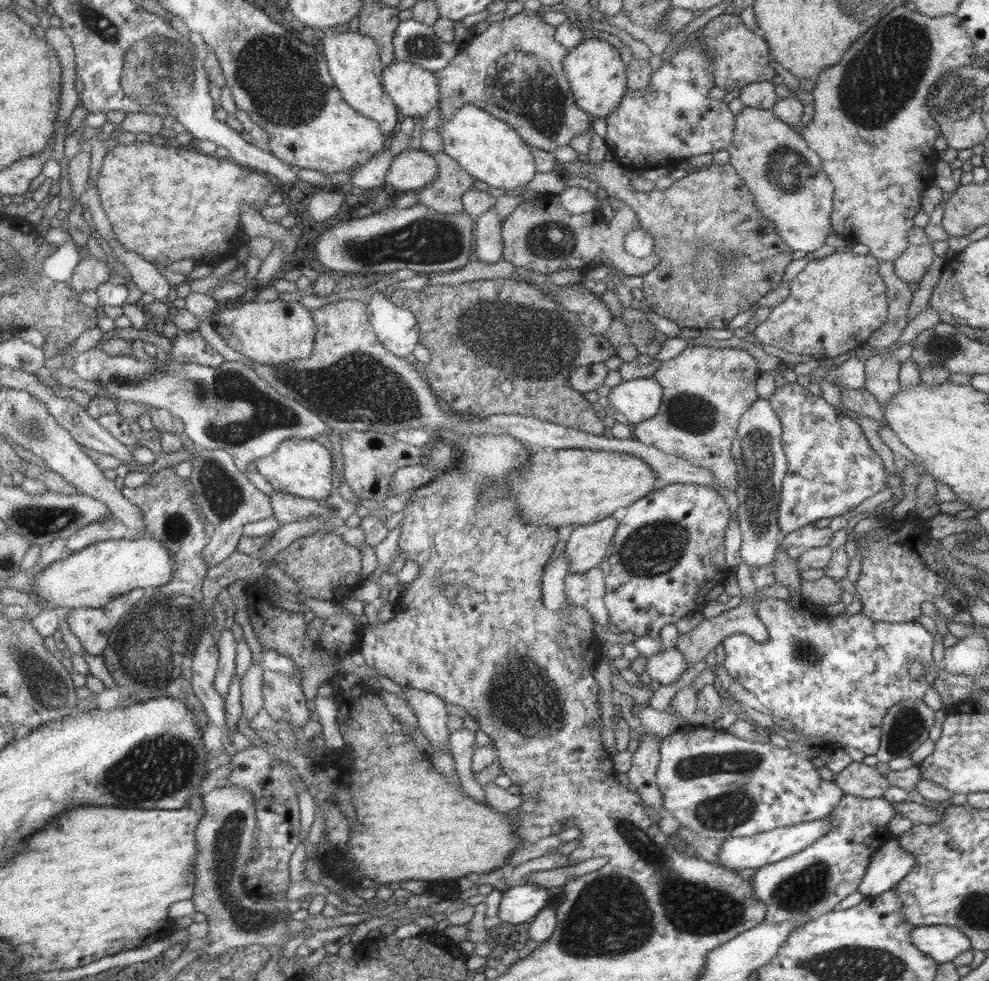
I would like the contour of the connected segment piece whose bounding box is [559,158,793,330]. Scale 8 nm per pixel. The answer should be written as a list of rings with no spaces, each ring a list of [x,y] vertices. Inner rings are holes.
[[[606,158],[599,164],[579,161],[559,165],[559,171],[565,177],[583,176],[589,182],[593,180],[606,191],[608,198],[619,201],[633,209],[638,218],[639,227],[647,231],[654,242],[652,254],[659,257],[656,267],[642,276],[642,291],[651,311],[669,319],[685,329],[725,329],[733,316],[747,310],[761,296],[778,286],[785,266],[791,259],[791,250],[778,235],[775,227],[761,216],[755,208],[751,193],[729,164],[717,165],[713,162],[687,172],[686,176],[673,181],[664,191],[656,188],[640,192],[630,186],[631,173],[619,166],[612,158]],[[701,188],[727,188],[717,202],[709,202],[701,196]]]

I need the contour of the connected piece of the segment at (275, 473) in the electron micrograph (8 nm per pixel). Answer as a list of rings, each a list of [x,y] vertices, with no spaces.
[[[309,438],[282,440],[270,455],[262,456],[253,463],[253,470],[267,480],[272,490],[319,502],[331,493],[331,468],[329,451]]]

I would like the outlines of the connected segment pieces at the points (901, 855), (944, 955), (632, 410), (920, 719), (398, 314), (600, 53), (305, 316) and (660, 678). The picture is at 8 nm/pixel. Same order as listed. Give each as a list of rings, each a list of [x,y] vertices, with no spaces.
[[[889,838],[870,856],[867,870],[856,891],[869,897],[895,888],[913,866],[911,853],[901,849],[895,838]]]
[[[944,924],[915,926],[910,930],[909,941],[936,963],[949,962],[961,952],[971,950],[971,942],[962,932]]]
[[[652,377],[621,381],[606,398],[631,426],[655,416],[661,405],[663,390]]]
[[[908,698],[888,708],[882,718],[880,743],[874,754],[878,761],[909,756],[927,740],[927,732],[937,716],[921,698]]]
[[[379,290],[365,303],[369,323],[377,341],[394,356],[403,358],[412,354],[420,336],[413,313],[395,306]]]
[[[597,38],[582,40],[562,58],[562,69],[575,104],[592,118],[606,119],[627,91],[626,67],[619,58],[619,51],[606,41]]]
[[[246,297],[219,305],[208,317],[211,326],[235,352],[263,365],[277,365],[311,356],[316,327],[310,311],[297,301],[280,299],[259,302]]]
[[[670,648],[646,657],[644,671],[650,680],[665,685],[676,681],[685,672],[685,668],[683,655],[676,648]]]

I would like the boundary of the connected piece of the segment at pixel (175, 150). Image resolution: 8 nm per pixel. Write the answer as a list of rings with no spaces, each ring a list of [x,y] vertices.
[[[134,141],[129,146],[115,145],[106,150],[102,158],[101,168],[95,183],[96,191],[99,195],[102,211],[106,214],[112,226],[116,239],[131,252],[143,257],[143,260],[153,264],[165,264],[166,267],[175,260],[183,258],[190,259],[196,263],[199,271],[208,269],[217,261],[223,261],[229,257],[234,257],[235,252],[241,244],[245,244],[247,237],[242,232],[240,225],[239,207],[253,207],[257,212],[265,206],[265,199],[274,192],[276,182],[267,174],[252,170],[229,160],[228,157],[217,157],[213,155],[200,154],[188,147],[179,147],[172,142],[165,146],[155,146],[152,143]]]

